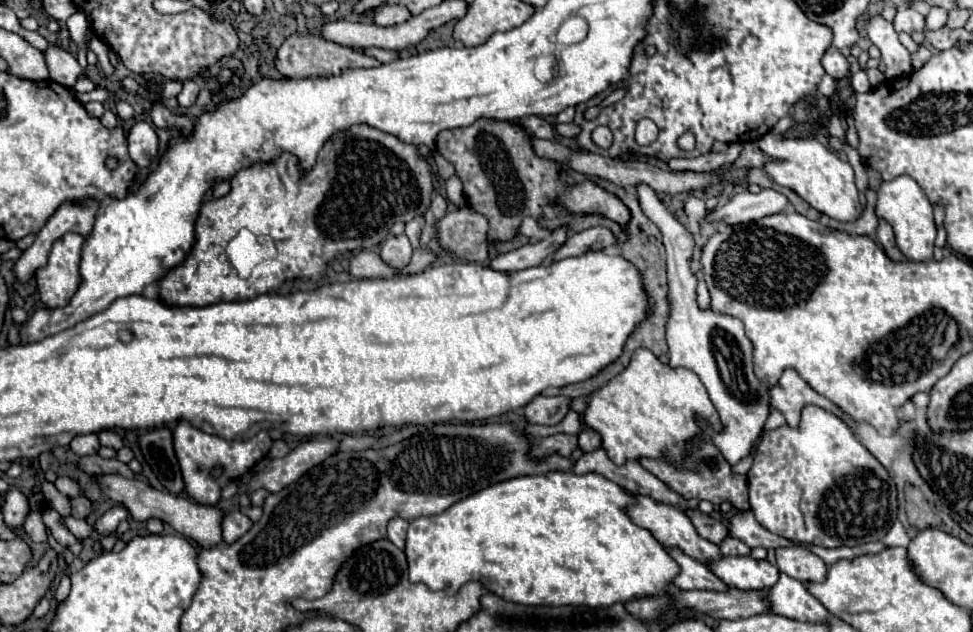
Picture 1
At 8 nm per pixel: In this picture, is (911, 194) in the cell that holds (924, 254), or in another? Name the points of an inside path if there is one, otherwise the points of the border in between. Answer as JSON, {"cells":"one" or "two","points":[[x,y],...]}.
{"cells":"one","points":[[912,234]]}

